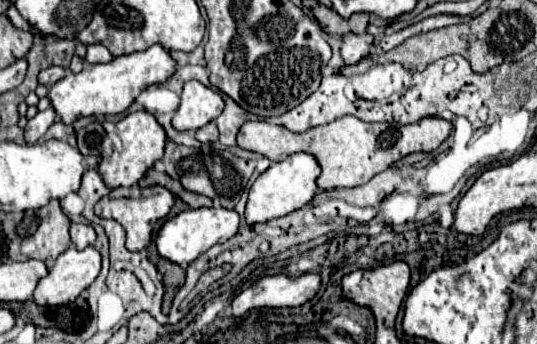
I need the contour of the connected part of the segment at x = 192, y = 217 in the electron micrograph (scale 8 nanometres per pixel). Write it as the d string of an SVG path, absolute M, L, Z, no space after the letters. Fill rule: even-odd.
M215 207L187 209L163 223L163 227L157 233L155 243L157 243L161 257L181 267L187 267L193 259L197 259L201 253L205 253L215 243L223 243L229 237L233 237L237 233L237 227L239 227L239 215L233 209L223 209L223 207L221 209L215 209Z

